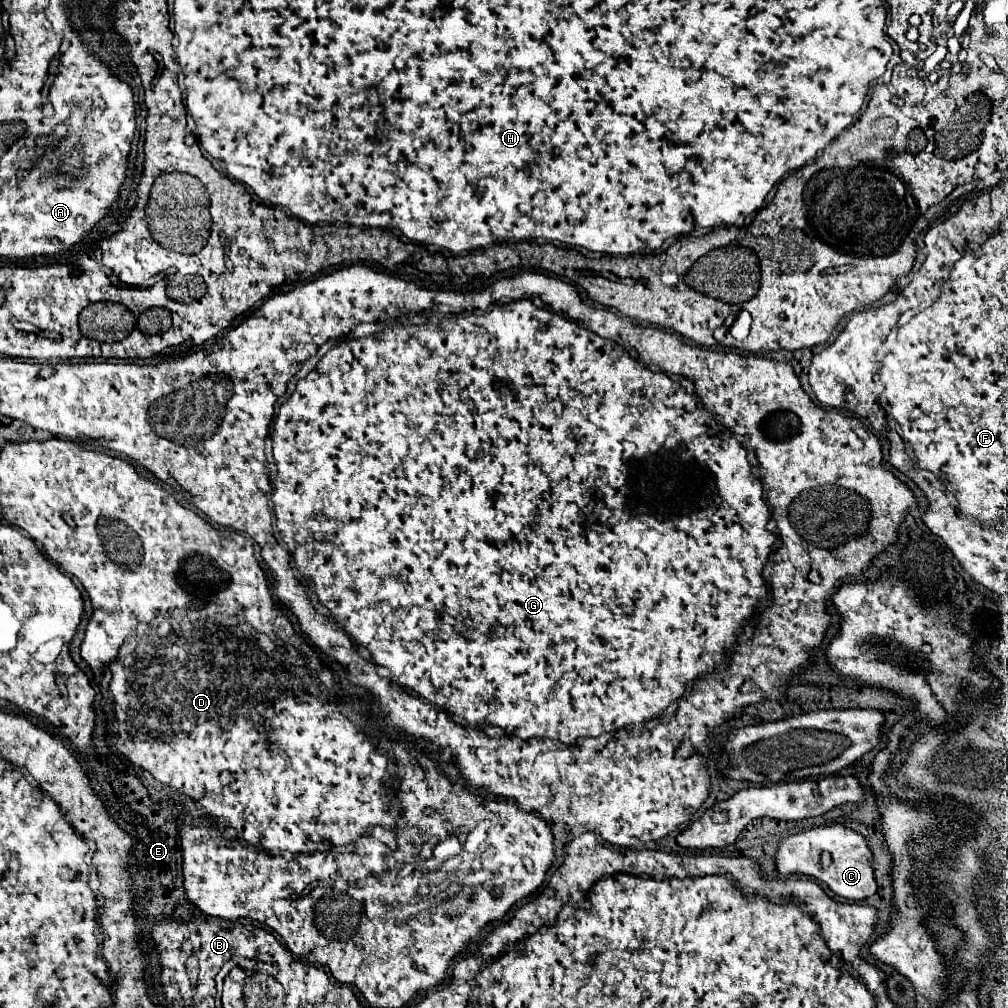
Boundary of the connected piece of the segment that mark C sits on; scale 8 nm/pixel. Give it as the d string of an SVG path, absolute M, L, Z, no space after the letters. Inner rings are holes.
M840 824L812 828L784 838L776 850L776 872L782 876L790 874L814 876L816 880L824 882L836 896L846 900L864 900L876 894L876 880L872 874L872 852L866 844L866 838ZM822 852L830 852L832 856L832 864L826 870L820 868Z

